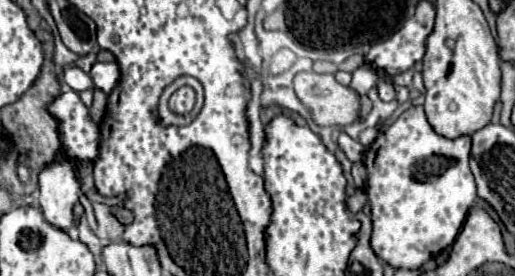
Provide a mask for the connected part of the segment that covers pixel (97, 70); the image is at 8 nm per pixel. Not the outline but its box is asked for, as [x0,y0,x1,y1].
[90,62,119,94]

